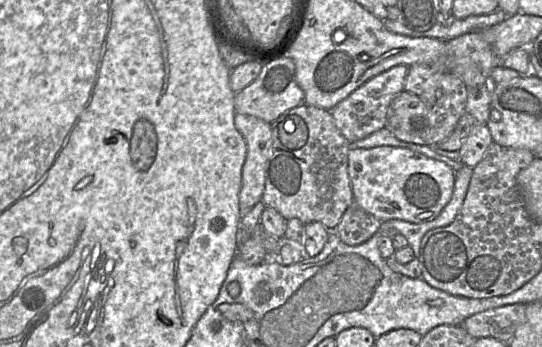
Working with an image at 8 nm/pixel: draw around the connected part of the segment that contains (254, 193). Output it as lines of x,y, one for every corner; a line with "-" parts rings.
240,113
235,114
234,123
242,134
246,146
239,192
239,203
243,214
262,200
272,130
270,123

